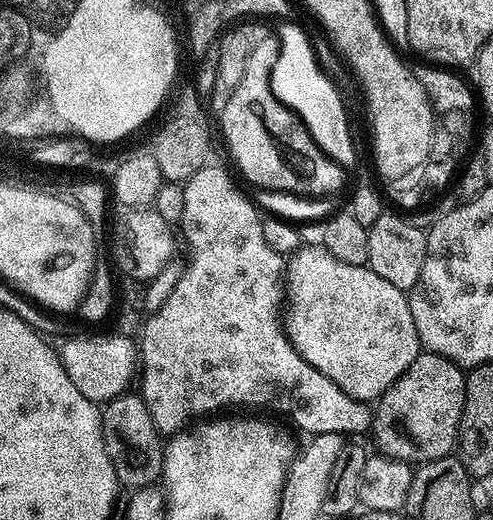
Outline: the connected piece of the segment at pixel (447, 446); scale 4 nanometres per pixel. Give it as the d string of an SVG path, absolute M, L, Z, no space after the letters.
M419 351L418 357L400 374L400 378L377 401L372 416L376 423L372 428L372 436L378 439L383 453L397 460L413 462L421 466L427 460L439 460L451 455L458 442L458 427L464 414L464 398L466 397L466 372L453 360L436 352Z

